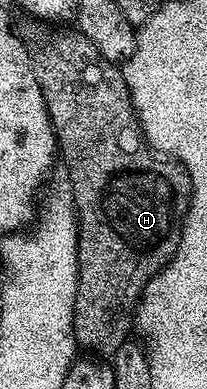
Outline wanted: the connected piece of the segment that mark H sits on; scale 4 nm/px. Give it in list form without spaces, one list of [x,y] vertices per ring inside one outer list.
[[[33,18],[25,21],[27,24],[18,24],[16,31],[26,44],[26,49],[30,55],[32,66],[36,70],[36,82],[40,82],[40,90],[44,94],[46,109],[50,115],[50,121],[54,127],[57,147],[60,149],[60,156],[66,159],[66,164],[70,167],[70,185],[68,191],[74,197],[74,210],[78,213],[78,293],[74,303],[74,339],[79,349],[87,348],[87,353],[97,354],[99,357],[109,357],[124,341],[131,339],[132,329],[136,324],[136,313],[138,302],[142,298],[142,291],[146,289],[146,284],[153,276],[170,261],[178,243],[182,237],[183,221],[186,219],[186,212],[190,208],[190,179],[186,173],[186,168],[177,160],[163,158],[155,154],[150,145],[146,143],[146,138],[138,127],[138,116],[134,112],[134,103],[128,90],[128,82],[122,77],[122,68],[119,65],[108,62],[88,42],[88,38],[81,34],[69,36],[66,32],[49,32],[45,23]]]

